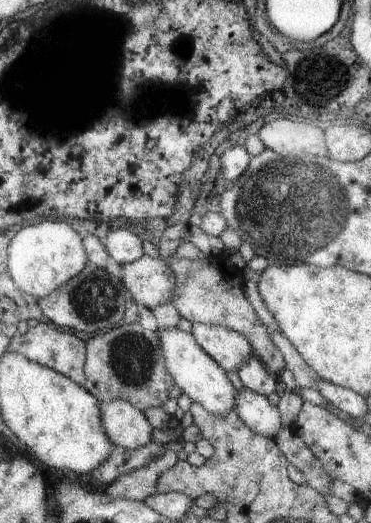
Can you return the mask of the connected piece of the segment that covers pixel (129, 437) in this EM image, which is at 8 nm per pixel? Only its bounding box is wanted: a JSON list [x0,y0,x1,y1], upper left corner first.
[99,399,151,449]

